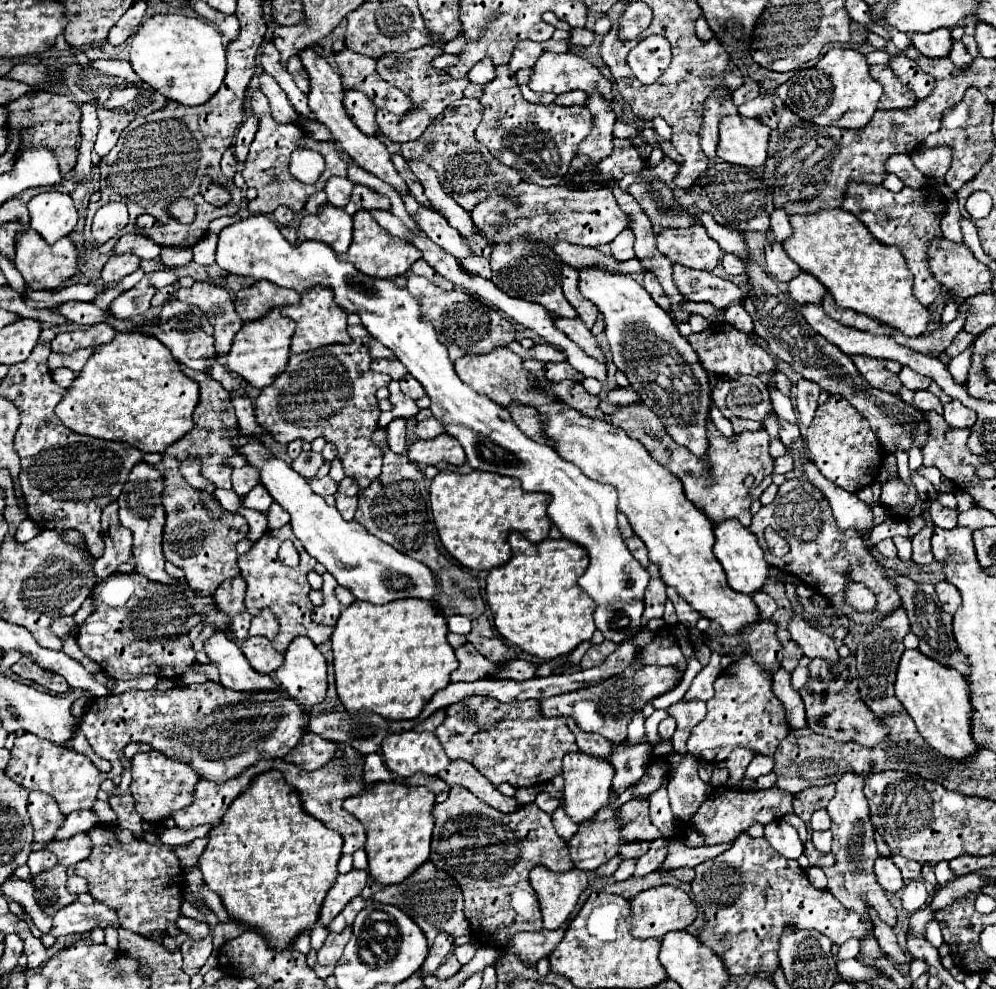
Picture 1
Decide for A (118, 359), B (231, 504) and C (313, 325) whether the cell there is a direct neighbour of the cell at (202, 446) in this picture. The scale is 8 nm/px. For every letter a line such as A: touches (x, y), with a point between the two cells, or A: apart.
A: touches (194, 409)
B: touches (223, 488)
C: apart

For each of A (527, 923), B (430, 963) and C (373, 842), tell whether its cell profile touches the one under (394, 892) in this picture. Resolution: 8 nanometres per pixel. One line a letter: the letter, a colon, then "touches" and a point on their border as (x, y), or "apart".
A: touches (460, 890)
B: touches (439, 934)
C: touches (407, 876)

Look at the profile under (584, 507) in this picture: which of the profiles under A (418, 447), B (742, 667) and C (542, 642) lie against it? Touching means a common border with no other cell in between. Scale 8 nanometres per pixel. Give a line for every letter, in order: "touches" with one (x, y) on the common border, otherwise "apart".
A: touches (458, 442)
B: apart
C: touches (582, 575)

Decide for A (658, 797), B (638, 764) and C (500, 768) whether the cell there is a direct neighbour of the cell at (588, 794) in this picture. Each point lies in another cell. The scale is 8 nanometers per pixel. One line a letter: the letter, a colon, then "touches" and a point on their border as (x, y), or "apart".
A: apart
B: touches (613, 774)
C: touches (562, 759)

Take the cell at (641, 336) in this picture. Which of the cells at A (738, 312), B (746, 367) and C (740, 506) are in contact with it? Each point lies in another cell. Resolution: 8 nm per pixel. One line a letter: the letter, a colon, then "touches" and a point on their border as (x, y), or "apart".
A: apart
B: touches (697, 355)
C: touches (680, 443)

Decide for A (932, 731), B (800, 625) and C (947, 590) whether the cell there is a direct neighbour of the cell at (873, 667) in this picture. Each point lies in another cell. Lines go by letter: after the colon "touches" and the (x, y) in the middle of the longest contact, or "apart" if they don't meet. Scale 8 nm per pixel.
A: touches (894, 683)
B: apart
C: apart

